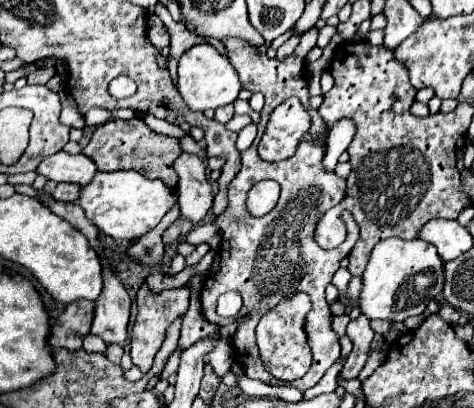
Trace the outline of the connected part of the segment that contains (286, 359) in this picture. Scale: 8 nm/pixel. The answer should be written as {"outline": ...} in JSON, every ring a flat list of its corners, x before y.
{"outline":[[305,292,283,298,269,310,257,326,257,346,271,374,305,374,311,366,311,348,305,334,305,316,311,310,311,298]]}

